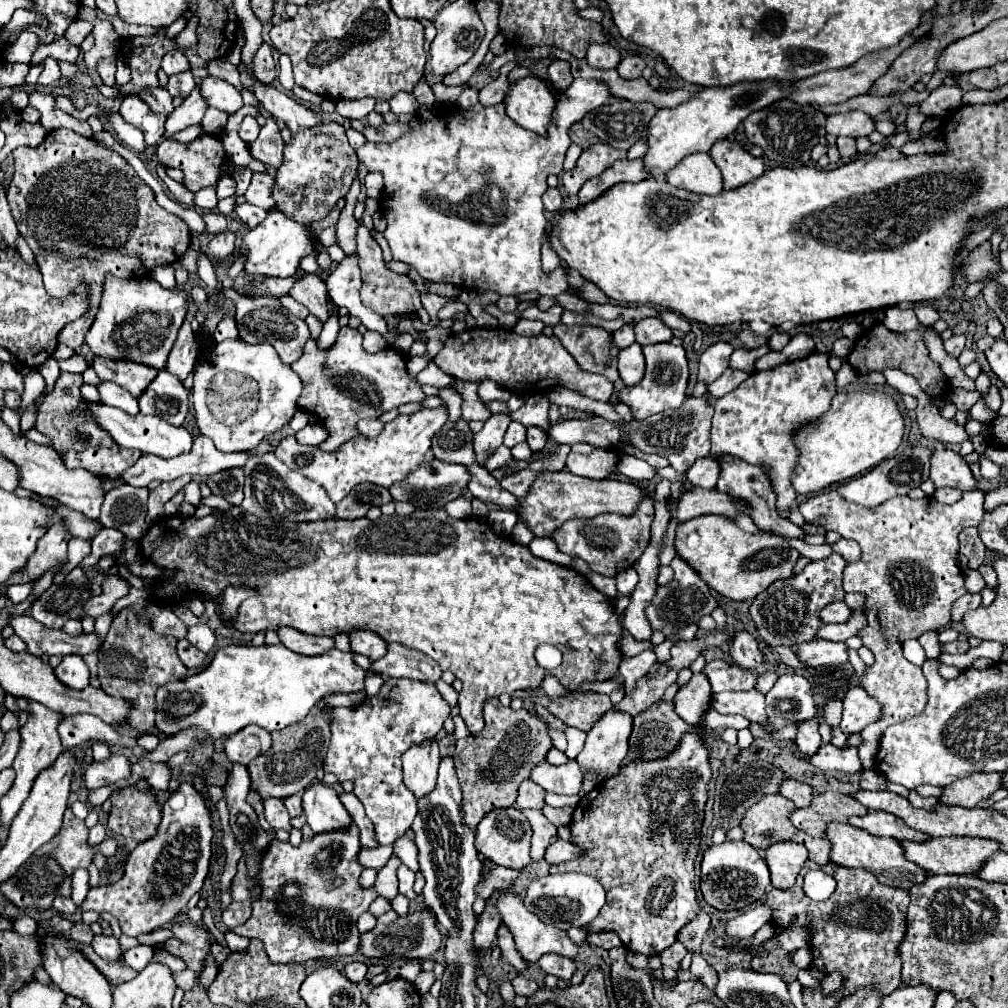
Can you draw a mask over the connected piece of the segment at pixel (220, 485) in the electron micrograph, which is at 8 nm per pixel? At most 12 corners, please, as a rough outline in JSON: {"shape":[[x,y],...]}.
{"shape":[[226,469],[208,477],[214,495],[240,505],[244,469]]}

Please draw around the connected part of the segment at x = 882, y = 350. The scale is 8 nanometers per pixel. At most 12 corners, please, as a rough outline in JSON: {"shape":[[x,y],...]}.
{"shape":[[884,323],[864,331],[848,363],[862,373],[900,369],[938,397],[946,375],[920,331]]}

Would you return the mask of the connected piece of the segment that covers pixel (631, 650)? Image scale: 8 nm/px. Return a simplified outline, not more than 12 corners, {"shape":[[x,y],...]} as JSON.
{"shape":[[626,630],[620,640],[624,658],[646,649],[654,649],[652,641],[636,641]]}

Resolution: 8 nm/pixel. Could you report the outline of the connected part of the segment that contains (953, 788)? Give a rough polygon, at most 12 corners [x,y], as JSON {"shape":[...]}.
{"shape":[[974,773],[948,785],[940,802],[976,807],[1002,787],[1002,773]]}

